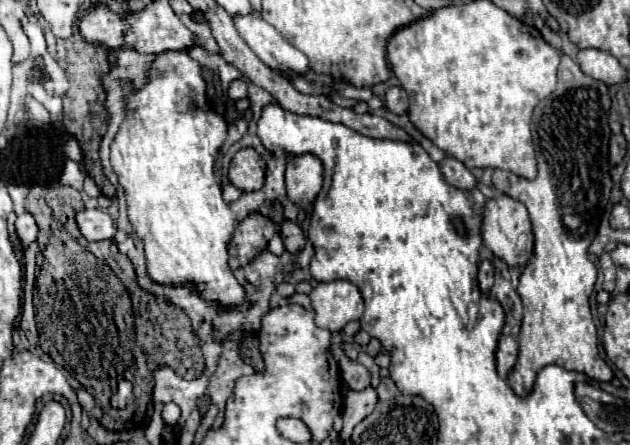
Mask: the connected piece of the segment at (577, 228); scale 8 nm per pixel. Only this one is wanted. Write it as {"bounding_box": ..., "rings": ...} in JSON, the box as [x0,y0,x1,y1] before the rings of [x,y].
{"bounding_box":[493,55,613,397],"rings":[[[567,55],[561,57],[559,65],[559,83],[553,95],[543,99],[531,117],[531,133],[535,133],[533,141],[537,141],[537,163],[539,171],[533,181],[517,177],[511,171],[495,169],[493,173],[493,187],[501,193],[521,201],[529,209],[529,217],[533,223],[535,235],[535,251],[531,261],[521,273],[517,293],[523,301],[523,323],[519,335],[519,359],[507,379],[509,387],[515,391],[517,397],[527,397],[533,389],[533,381],[537,373],[545,365],[559,365],[567,371],[585,373],[597,381],[611,381],[613,371],[611,367],[599,357],[599,339],[597,329],[589,309],[589,295],[593,291],[597,269],[587,259],[587,247],[591,245],[599,221],[605,213],[611,193],[611,175],[607,163],[607,145],[611,137],[611,129],[607,123],[611,103],[607,101],[607,93],[601,93],[601,85],[589,85],[585,81],[585,73],[581,67]]]}

